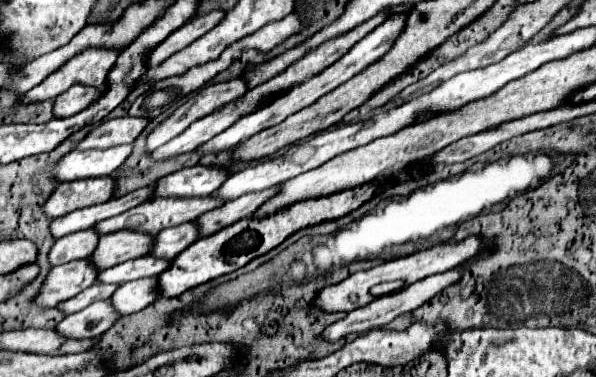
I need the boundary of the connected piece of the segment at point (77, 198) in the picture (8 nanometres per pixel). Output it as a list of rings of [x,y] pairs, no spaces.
[[[96,177],[60,183],[52,197],[44,203],[44,213],[48,217],[64,217],[76,209],[106,203],[116,197],[116,179],[114,177]]]

